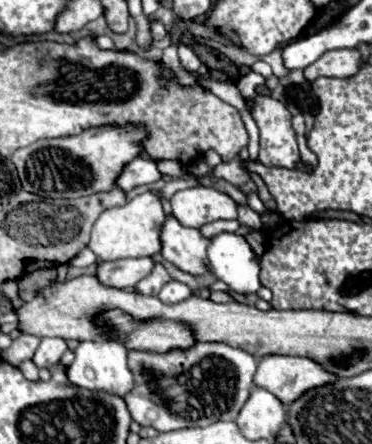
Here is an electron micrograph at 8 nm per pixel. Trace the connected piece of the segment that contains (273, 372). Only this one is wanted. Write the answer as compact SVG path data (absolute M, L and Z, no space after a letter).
M265 356L257 364L255 384L273 392L283 404L299 400L307 390L337 382L339 376L311 358Z

